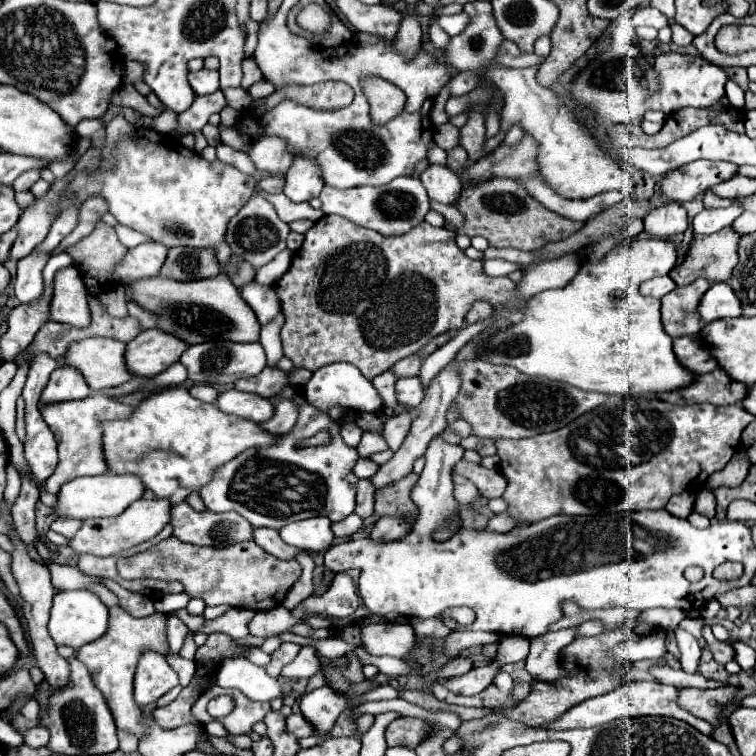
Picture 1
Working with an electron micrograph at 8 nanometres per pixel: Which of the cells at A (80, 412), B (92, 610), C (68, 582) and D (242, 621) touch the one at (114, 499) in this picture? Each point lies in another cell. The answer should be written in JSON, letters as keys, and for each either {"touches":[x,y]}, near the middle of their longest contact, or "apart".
{"A":{"touches":[79,476]},"B":"apart","C":"apart","D":"apart"}

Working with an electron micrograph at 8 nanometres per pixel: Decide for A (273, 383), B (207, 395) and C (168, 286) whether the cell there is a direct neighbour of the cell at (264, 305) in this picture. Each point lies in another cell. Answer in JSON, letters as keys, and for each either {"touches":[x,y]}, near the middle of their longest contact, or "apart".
{"A":"apart","B":"apart","C":{"touches":[249,306]}}

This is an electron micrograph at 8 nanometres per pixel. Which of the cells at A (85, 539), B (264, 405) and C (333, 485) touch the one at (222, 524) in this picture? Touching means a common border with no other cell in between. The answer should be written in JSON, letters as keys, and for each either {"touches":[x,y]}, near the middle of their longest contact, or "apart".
{"A":{"touches":[170,513]},"B":"apart","C":{"touches":[235,512]}}

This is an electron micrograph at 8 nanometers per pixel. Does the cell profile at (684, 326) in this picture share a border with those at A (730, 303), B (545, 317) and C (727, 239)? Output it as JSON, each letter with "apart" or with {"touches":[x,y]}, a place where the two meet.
{"A":{"touches":[700,303]},"B":{"touches":[661,320]},"C":{"touches":[695,280]}}

